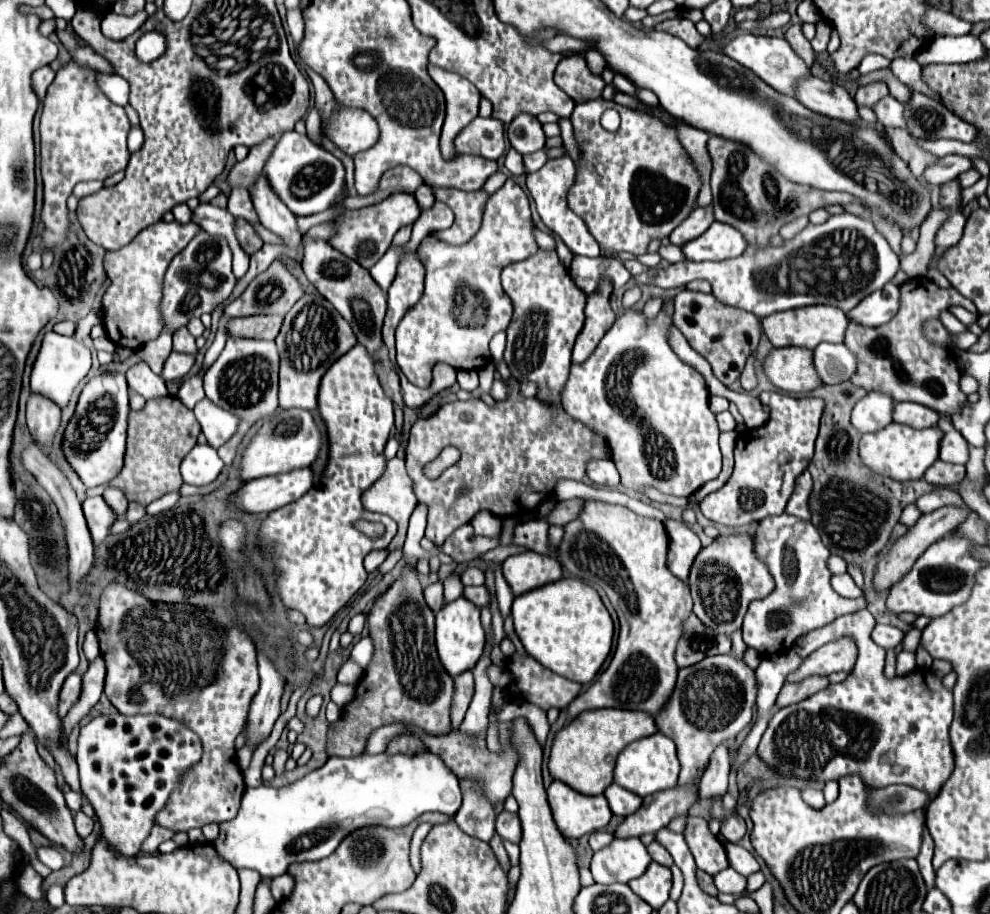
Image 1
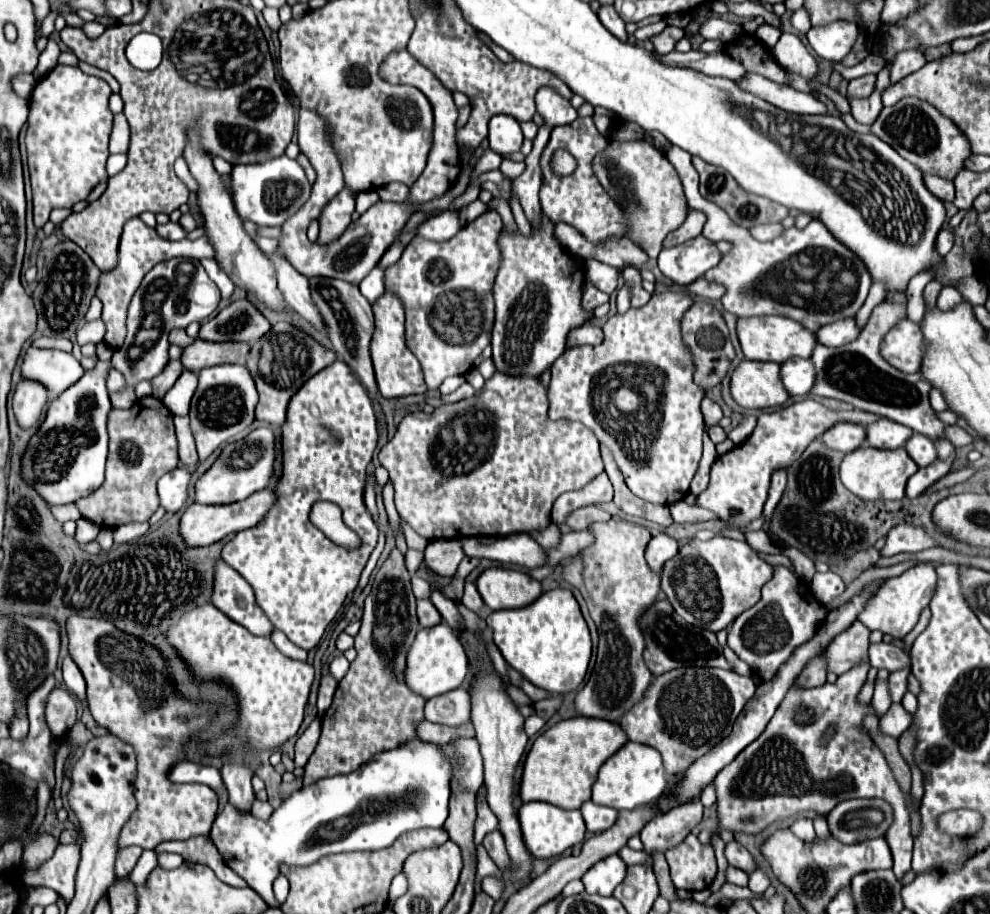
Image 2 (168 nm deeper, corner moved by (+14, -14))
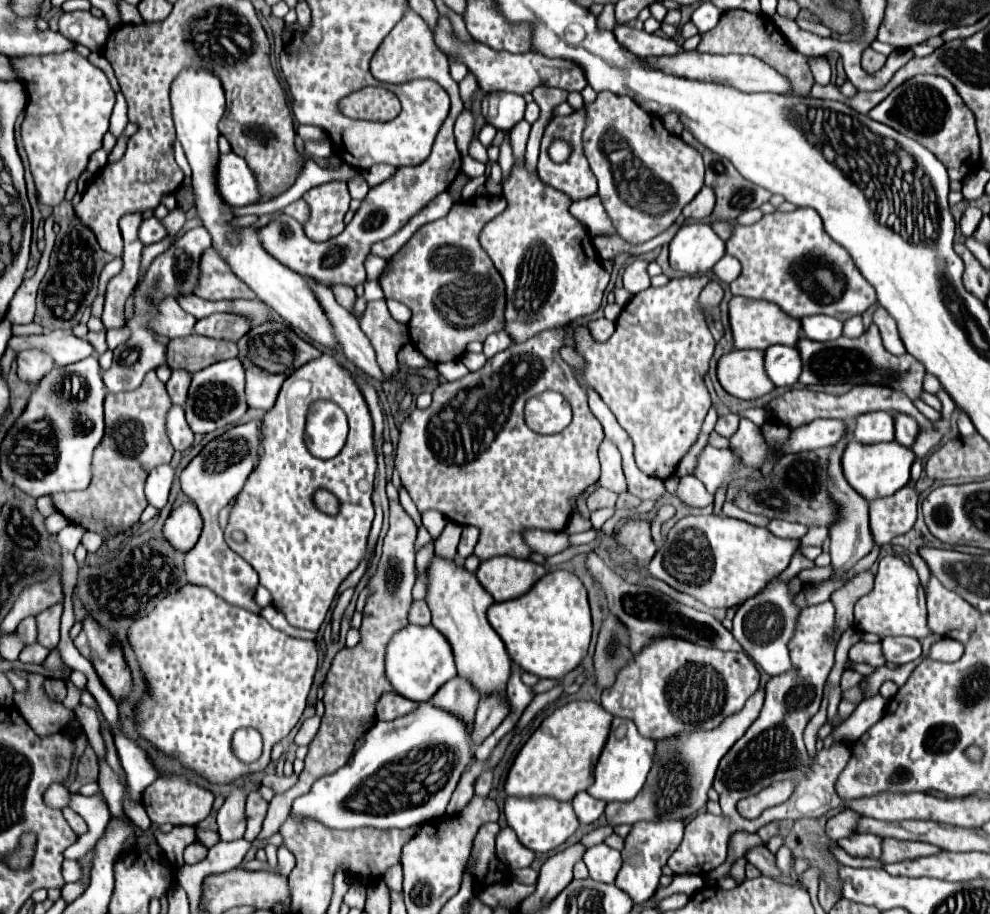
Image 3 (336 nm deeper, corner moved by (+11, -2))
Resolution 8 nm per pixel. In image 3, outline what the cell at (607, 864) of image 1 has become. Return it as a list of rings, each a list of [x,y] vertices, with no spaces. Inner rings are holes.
[[[600,843],[600,845],[590,847],[584,853],[584,863],[594,881],[614,883],[620,867],[622,867],[622,857],[620,857],[620,851]]]

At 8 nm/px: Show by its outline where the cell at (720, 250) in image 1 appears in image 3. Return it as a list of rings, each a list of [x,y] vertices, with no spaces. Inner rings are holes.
[[[682,225],[670,241],[670,267],[686,275],[706,273],[724,253],[724,241],[712,231],[710,225]]]

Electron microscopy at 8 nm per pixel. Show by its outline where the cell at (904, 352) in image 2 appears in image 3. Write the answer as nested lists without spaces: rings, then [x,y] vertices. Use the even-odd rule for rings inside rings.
[[[878,307],[872,315],[874,323],[878,325],[880,329],[880,335],[882,335],[882,341],[884,341],[884,347],[894,353],[894,355],[904,355],[906,349],[900,341],[900,335],[898,335],[898,329],[896,329],[896,321],[884,311],[884,307]]]

